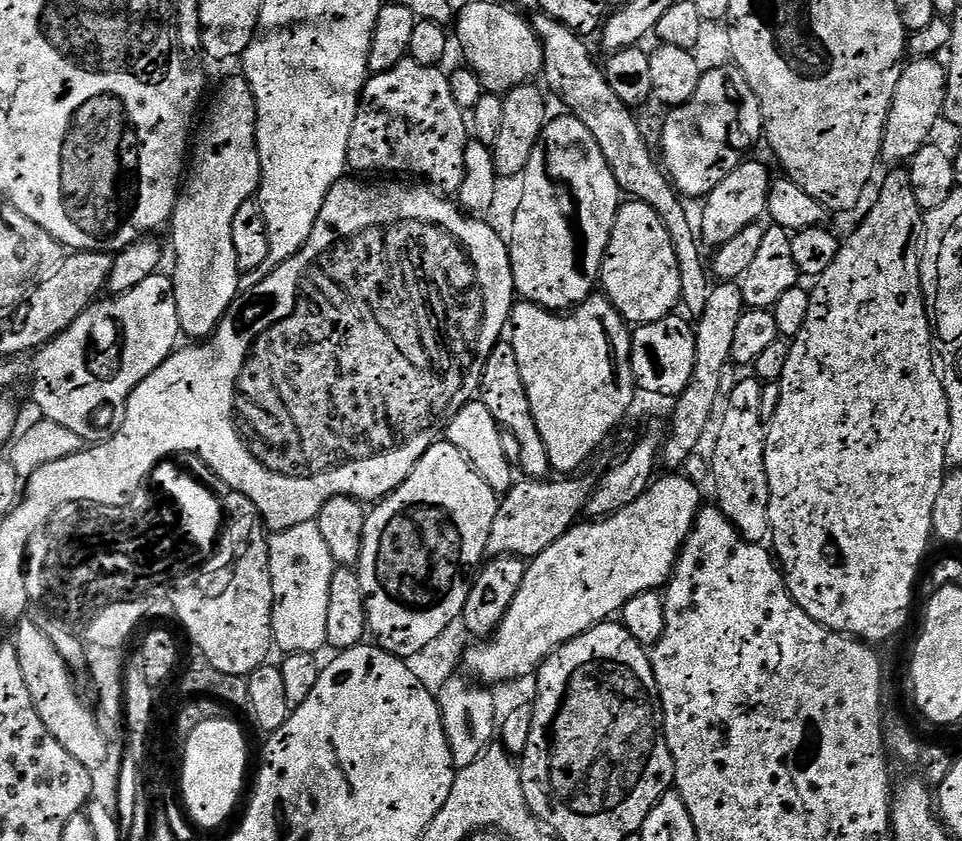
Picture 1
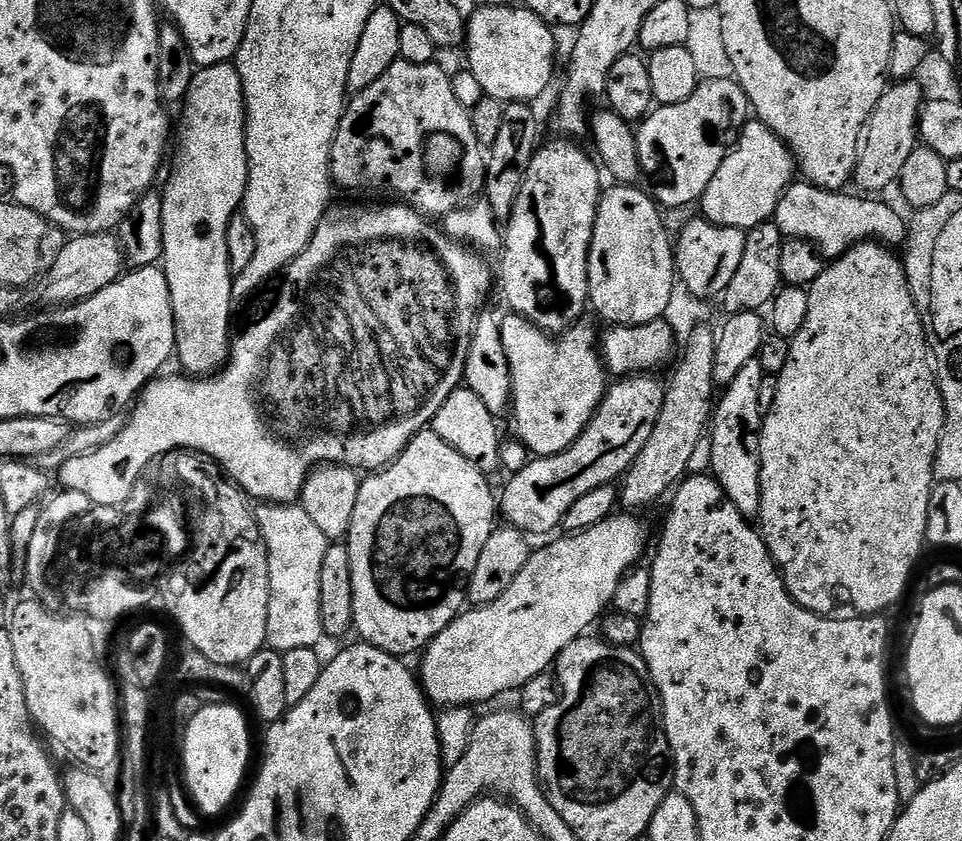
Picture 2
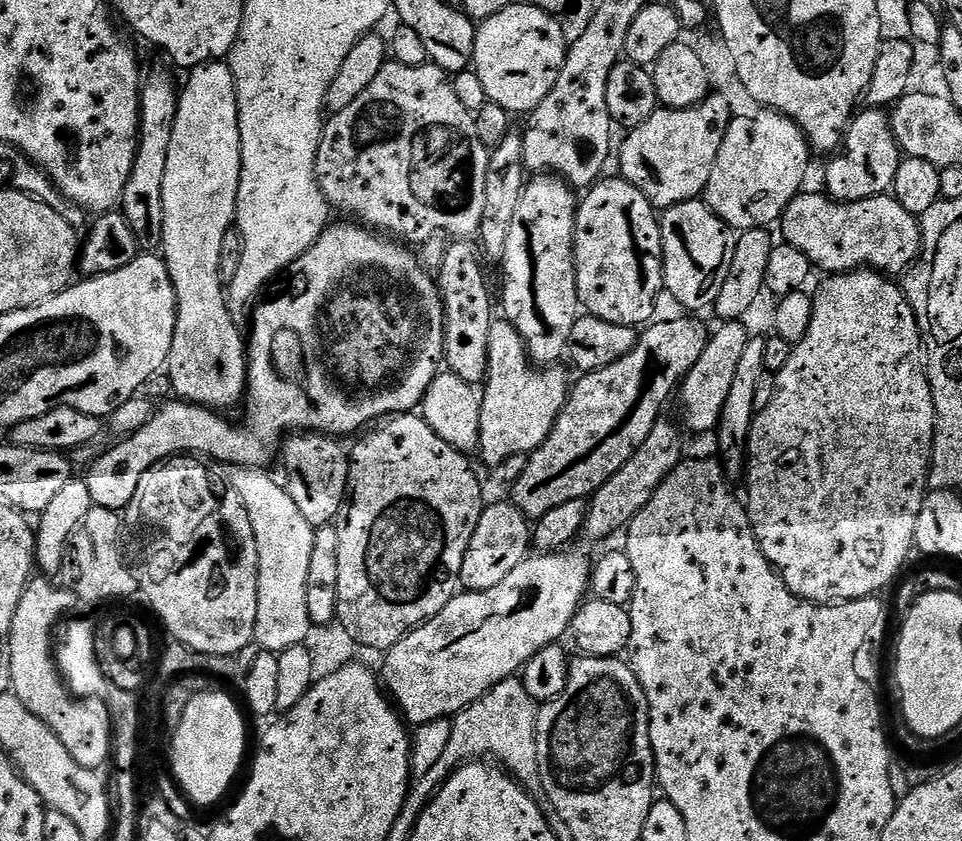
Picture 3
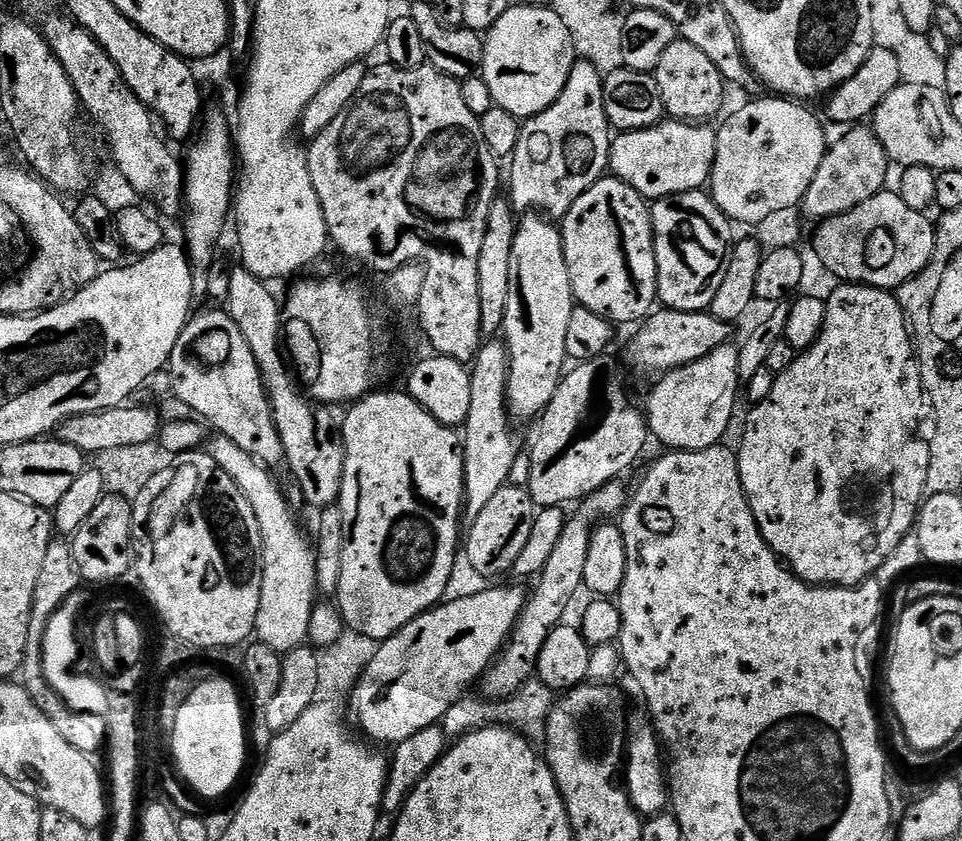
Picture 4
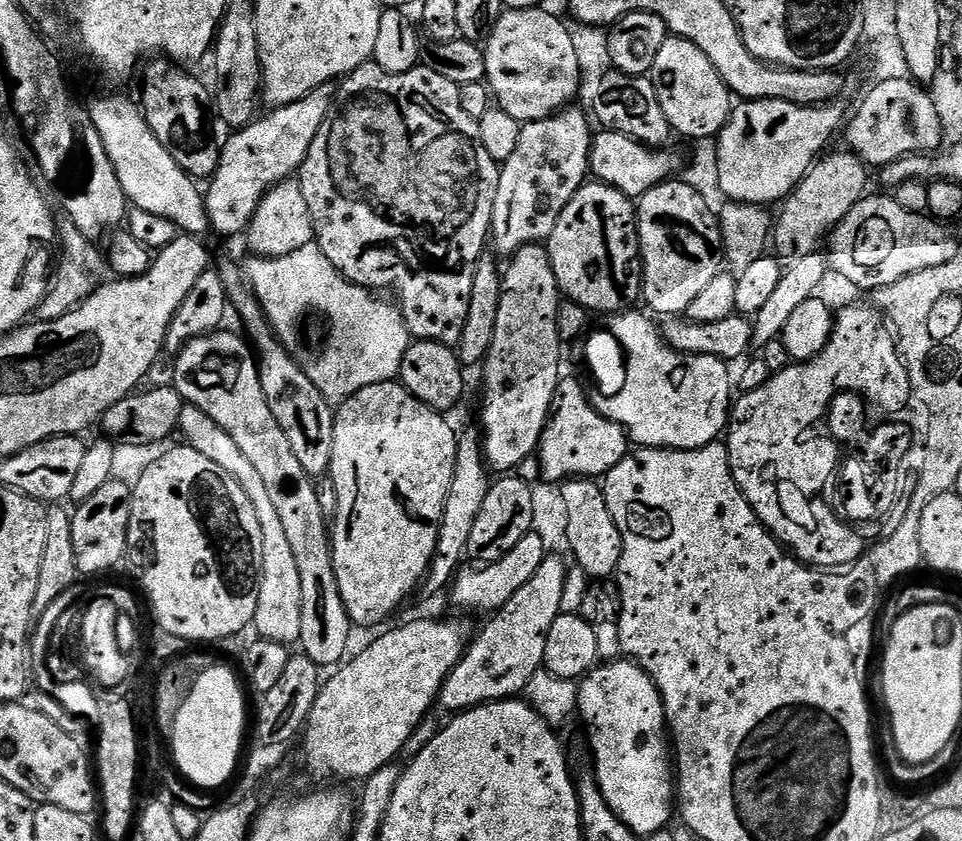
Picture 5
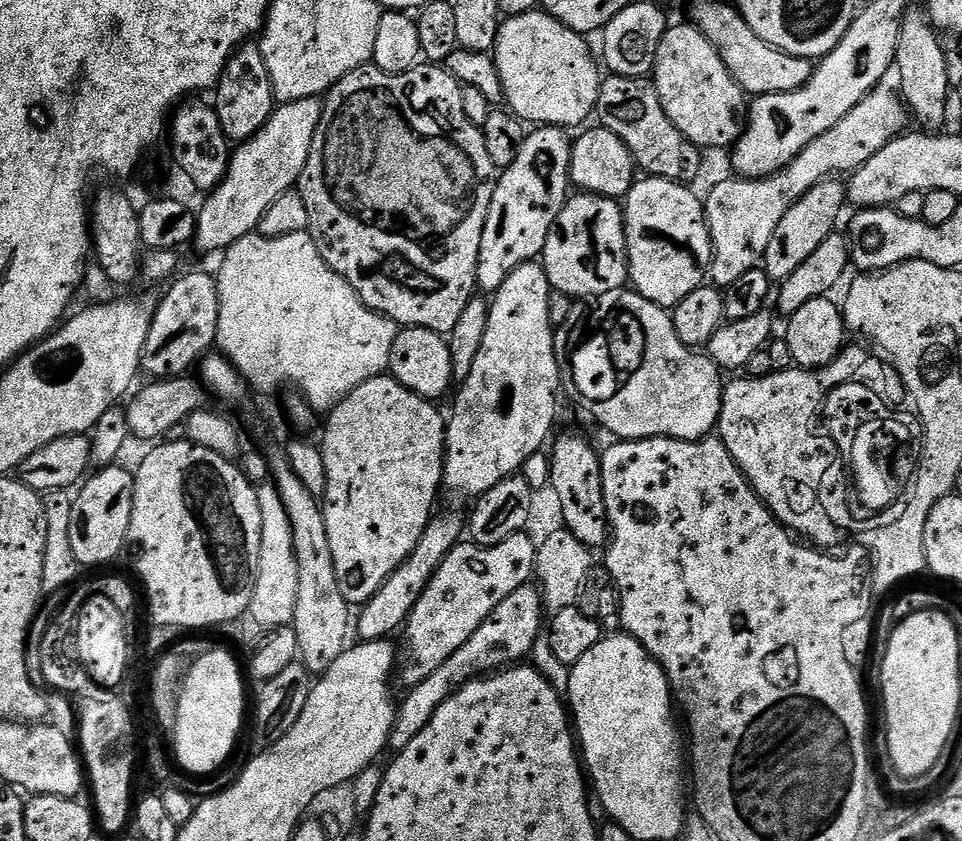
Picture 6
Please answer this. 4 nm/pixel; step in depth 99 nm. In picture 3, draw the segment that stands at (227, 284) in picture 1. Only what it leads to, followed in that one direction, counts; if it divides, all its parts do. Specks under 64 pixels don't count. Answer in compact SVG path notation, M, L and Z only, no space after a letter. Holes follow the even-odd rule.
M211 60L200 64L197 68L187 73L188 81L183 81L180 88L180 101L178 102L178 114L174 114L174 131L170 133L170 151L166 154L166 175L162 178L162 210L164 211L164 225L162 226L162 259L168 267L168 273L172 279L172 285L176 291L176 325L174 326L174 338L170 346L170 354L166 365L166 373L172 379L172 388L177 392L181 401L189 404L199 404L202 408L224 410L220 408L232 408L236 403L243 401L248 387L248 353L246 340L236 329L237 321L232 311L228 309L225 281L220 278L222 266L222 242L228 232L233 231L236 219L236 203L238 202L238 182L242 178L242 142L238 130L238 98L234 86L234 74L229 70L224 60Z

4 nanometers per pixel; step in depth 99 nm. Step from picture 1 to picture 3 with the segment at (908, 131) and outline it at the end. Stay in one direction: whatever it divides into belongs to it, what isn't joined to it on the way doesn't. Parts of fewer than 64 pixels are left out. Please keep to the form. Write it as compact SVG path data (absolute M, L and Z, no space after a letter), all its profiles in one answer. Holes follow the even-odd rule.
M869 107L867 111L861 111L853 116L852 123L849 124L848 131L842 141L842 153L844 152L844 156L840 156L841 154L833 155L829 159L833 160L829 162L828 169L824 172L824 184L828 187L825 188L827 195L831 196L833 200L839 200L842 204L885 195L893 187L895 175L898 173L898 168L902 161L900 143L896 141L889 113L873 107Z

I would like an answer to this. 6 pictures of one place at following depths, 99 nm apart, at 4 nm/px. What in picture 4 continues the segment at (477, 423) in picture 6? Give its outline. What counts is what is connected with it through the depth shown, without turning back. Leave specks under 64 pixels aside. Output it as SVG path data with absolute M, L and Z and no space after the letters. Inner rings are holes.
M528 214L516 225L514 250L510 250L510 302L506 302L506 318L502 339L508 350L508 414L513 421L535 421L554 398L560 377L566 371L566 329L574 307L570 274L566 270L561 229L540 214Z

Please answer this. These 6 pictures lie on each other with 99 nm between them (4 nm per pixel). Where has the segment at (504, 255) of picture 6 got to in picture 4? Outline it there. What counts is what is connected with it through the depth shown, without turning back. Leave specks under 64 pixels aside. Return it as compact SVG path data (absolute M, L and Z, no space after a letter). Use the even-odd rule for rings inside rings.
M577 59L576 64L570 70L570 78L566 78L566 86L562 86L562 94L558 94L555 102L546 110L542 110L542 114L527 117L523 121L520 129L520 137L518 138L518 146L514 150L514 154L510 157L510 165L512 164L512 173L507 173L506 188L508 184L507 195L510 197L510 203L517 213L520 214L543 214L547 219L553 222L563 221L564 215L570 210L570 206L574 206L574 202L578 202L578 198L582 198L582 194L586 190L590 190L590 186L594 186L594 182L603 180L609 171L610 150L614 139L614 129L608 123L606 118L606 110L604 109L604 76L598 71L594 65L586 60Z

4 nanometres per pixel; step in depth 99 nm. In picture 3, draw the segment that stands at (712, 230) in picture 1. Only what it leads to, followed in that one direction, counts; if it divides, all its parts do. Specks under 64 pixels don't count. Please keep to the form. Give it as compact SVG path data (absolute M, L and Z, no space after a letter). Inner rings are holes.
M762 110L754 118L735 118L726 130L726 138L718 150L714 170L710 170L710 182L704 187L702 199L733 230L768 228L775 225L783 216L786 206L790 206L793 198L799 196L805 187L808 152L810 153L810 145L804 132L789 116Z

